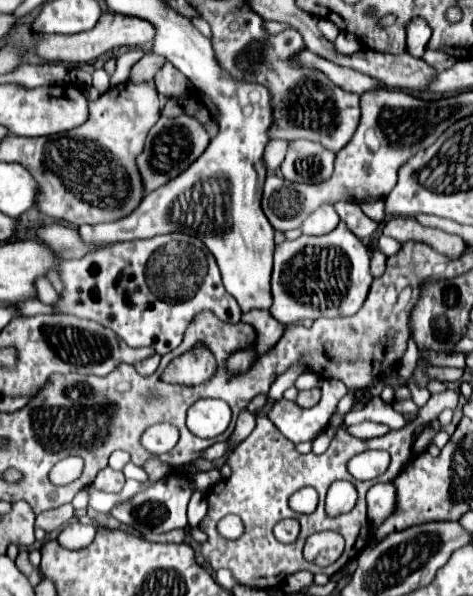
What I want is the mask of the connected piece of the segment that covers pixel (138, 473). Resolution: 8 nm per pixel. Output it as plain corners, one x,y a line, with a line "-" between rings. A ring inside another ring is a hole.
127,463
125,469
123,469
123,473
125,473
125,477
137,479
137,481
141,481
141,483
145,483
145,481
149,479
149,475
147,475
141,467
137,467
137,465
133,465
133,463

